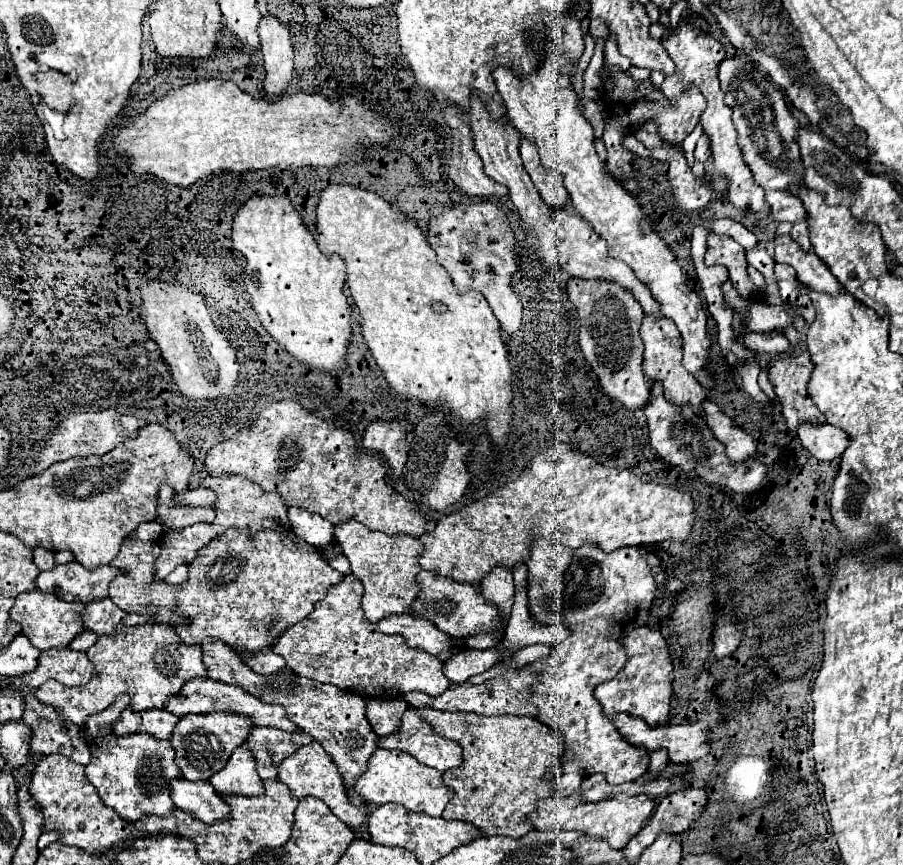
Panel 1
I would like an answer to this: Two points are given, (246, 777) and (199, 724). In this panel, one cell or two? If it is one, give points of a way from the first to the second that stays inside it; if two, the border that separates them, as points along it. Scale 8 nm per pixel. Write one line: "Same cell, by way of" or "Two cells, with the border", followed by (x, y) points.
Two cells, with the border (210, 780), (218, 771), (224, 769), (236, 747), (246, 742)

